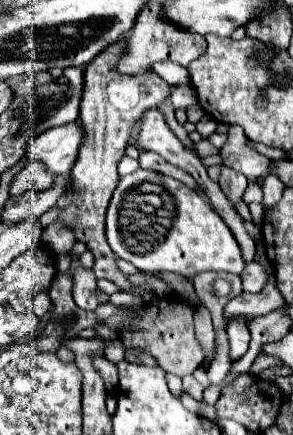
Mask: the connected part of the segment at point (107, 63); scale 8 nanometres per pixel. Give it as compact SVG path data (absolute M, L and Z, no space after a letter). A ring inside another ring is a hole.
M125 37L101 51L93 63L85 65L83 73L83 95L79 105L79 121L85 131L83 143L79 147L79 157L71 169L71 203L63 209L61 221L73 227L77 240L84 242L87 249L95 255L95 277L113 281L121 291L143 297L143 303L157 299L155 293L139 289L127 281L127 275L117 267L117 257L113 255L105 237L105 213L109 199L117 187L117 163L125 155L125 147L131 137L131 129L141 119L143 111L157 107L171 95L169 83L165 83L157 73L147 71L141 75L123 75L117 71L117 63L125 53ZM88 237L89 240L86 240Z

